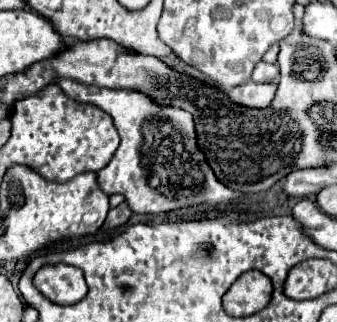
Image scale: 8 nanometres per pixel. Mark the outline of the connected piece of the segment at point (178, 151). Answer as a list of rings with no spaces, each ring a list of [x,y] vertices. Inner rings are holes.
[[[57,78],[55,82],[69,98],[93,104],[113,118],[121,144],[113,160],[97,172],[97,186],[107,196],[123,194],[131,212],[161,214],[197,204],[223,206],[241,198],[241,194],[233,194],[215,178],[205,154],[197,146],[195,122],[187,110],[177,106],[161,106],[151,96],[137,90],[109,90],[71,78]],[[145,120],[149,120],[149,150],[141,150],[145,144],[141,128]]]

